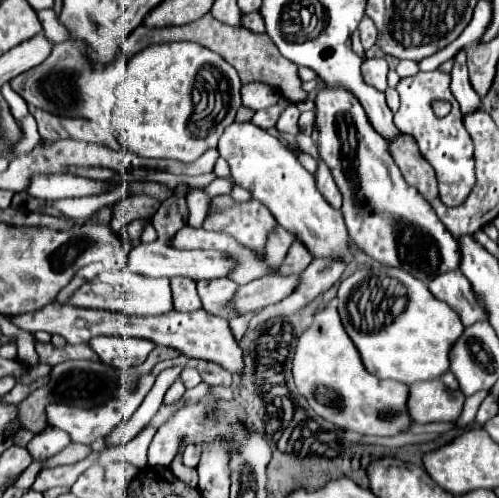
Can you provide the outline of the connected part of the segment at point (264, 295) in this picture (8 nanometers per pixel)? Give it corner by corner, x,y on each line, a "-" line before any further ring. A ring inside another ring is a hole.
264,275
246,285
240,285
238,291
234,293
234,299
230,301
230,307
234,307
234,311
238,311
240,315
264,309
280,301
282,297
290,295
296,283
298,283
298,275
290,275
290,277

